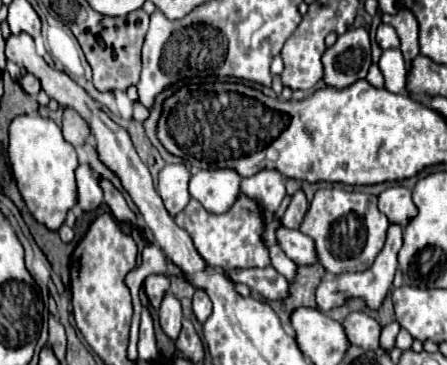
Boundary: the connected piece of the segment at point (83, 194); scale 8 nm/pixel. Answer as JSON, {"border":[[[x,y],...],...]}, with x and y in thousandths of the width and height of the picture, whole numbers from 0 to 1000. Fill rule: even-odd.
{"border":[[[177,452],[168,463],[172,490],[172,567],[186,578],[208,578],[230,551],[226,512],[217,512],[217,479],[199,452]]]}

